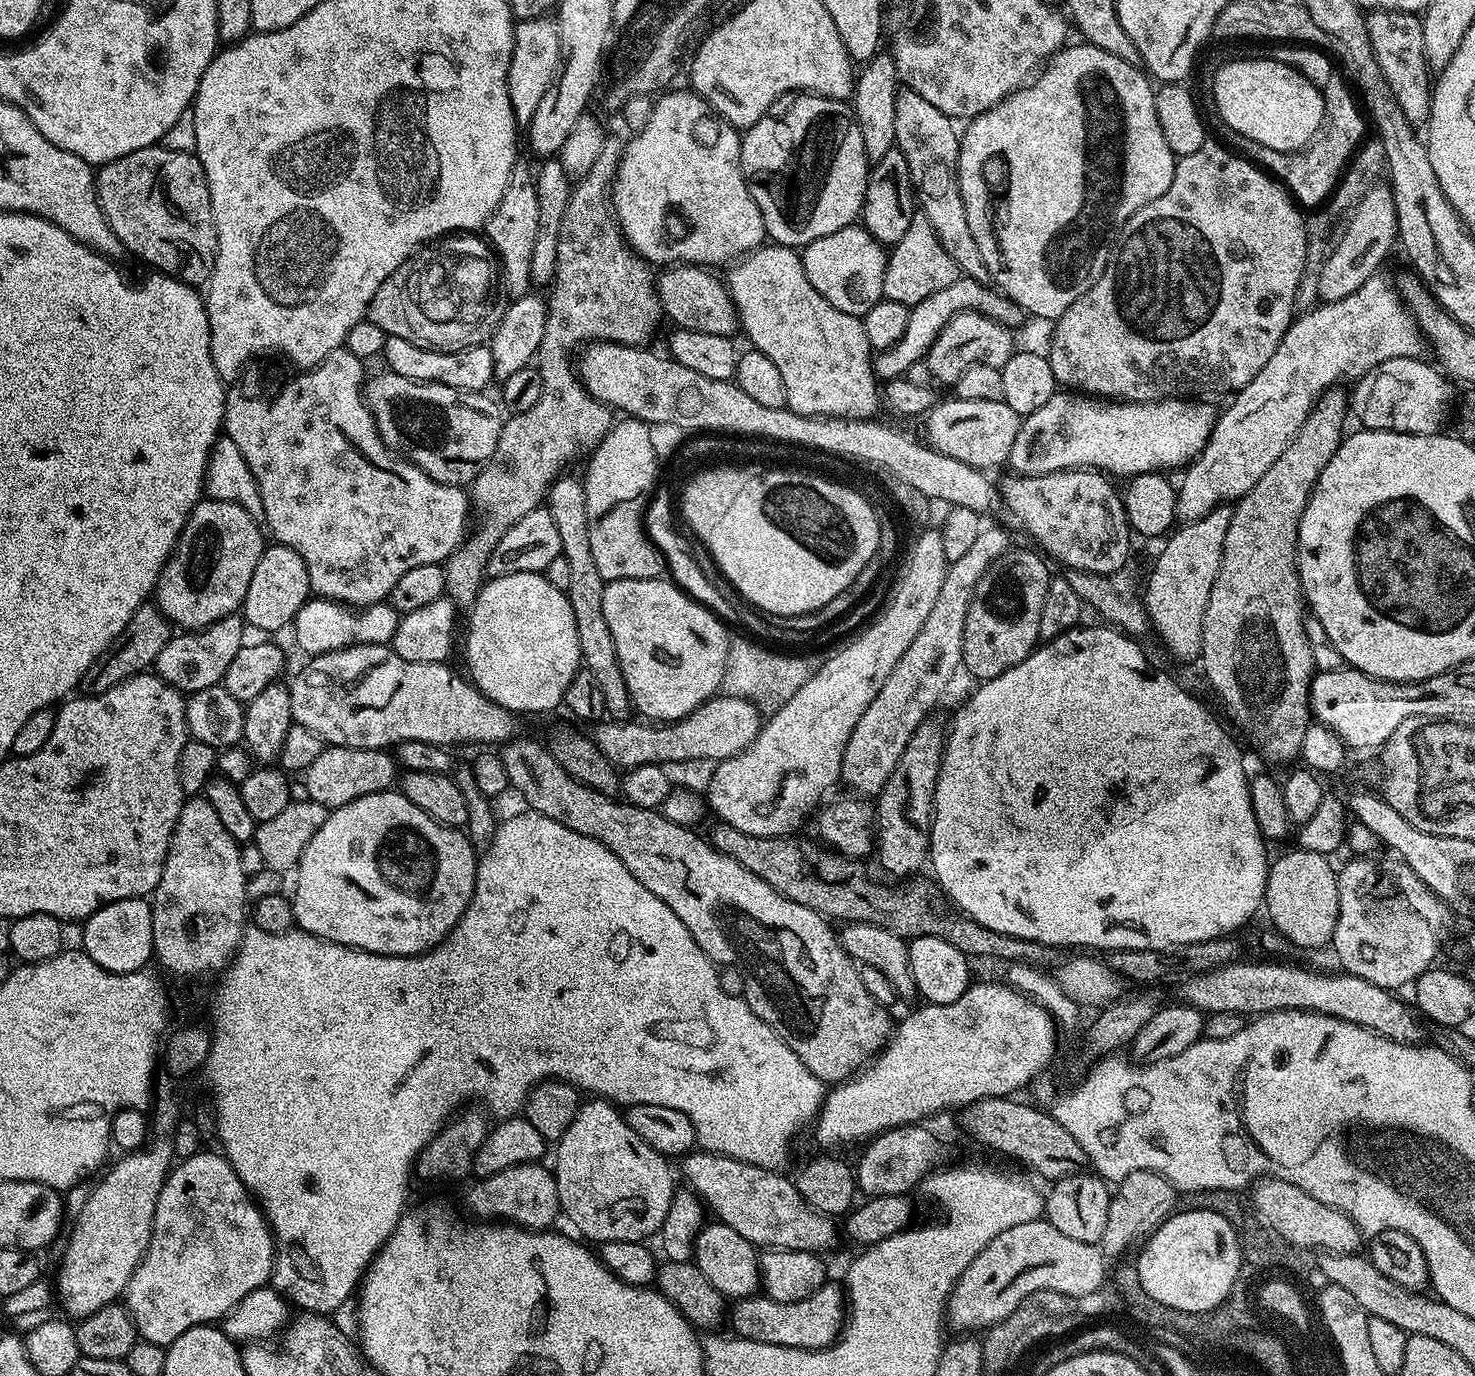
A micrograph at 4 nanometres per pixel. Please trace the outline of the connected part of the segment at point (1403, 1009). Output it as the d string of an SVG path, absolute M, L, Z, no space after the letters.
M1233 962L1225 964L1223 968L1214 968L1210 972L1192 974L1183 981L1179 999L1197 1008L1200 1012L1233 1012L1245 1018L1264 1016L1267 1012L1320 1012L1323 1016L1333 1016L1360 1028L1369 1028L1388 1040L1399 1044L1419 1045L1424 1036L1425 1025L1421 1017L1411 1007L1408 1008L1399 1000L1395 991L1374 986L1374 982L1366 982L1366 978L1339 974L1331 976L1328 972L1310 972L1306 968L1298 968L1292 964L1240 964Z

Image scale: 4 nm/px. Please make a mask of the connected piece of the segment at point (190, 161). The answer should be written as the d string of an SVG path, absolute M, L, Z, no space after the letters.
M153 146L151 148L143 148L142 150L134 150L134 154L126 154L122 158L118 158L109 164L99 165L98 171L95 173L96 178L96 197L102 206L102 214L106 214L106 222L110 222L110 230L114 230L114 234L122 242L127 253L133 252L140 260L145 260L149 264L149 269L155 270L157 273L165 276L175 276L177 280L184 281L185 284L200 286L207 281L212 274L212 267L216 261L216 223L214 222L214 214L210 206L210 190L208 189L208 179L204 173L202 162L191 152L179 152L178 150L170 150L163 146Z

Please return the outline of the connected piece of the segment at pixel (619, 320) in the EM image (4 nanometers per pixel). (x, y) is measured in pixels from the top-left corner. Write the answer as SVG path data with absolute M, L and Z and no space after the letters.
M609 135L598 152L594 166L591 166L587 174L575 181L570 198L566 202L566 210L562 214L562 226L558 226L556 275L550 281L552 293L547 293L546 296L548 313L538 353L542 394L538 394L538 402L534 402L530 410L522 410L505 419L502 430L498 434L498 446L494 446L494 455L472 479L470 504L475 511L476 508L480 511L480 521L477 524L475 521L474 527L442 565L444 591L448 599L456 603L457 609L471 609L472 603L478 598L480 589L486 583L490 554L494 554L494 546L502 542L502 534L506 534L506 530L510 530L510 526L514 526L518 518L526 518L530 510L541 507L545 503L552 483L567 469L564 467L579 452L587 453L595 448L614 423L613 409L600 400L595 400L588 393L580 382L573 361L572 364L568 361L568 355L572 351L575 353L581 346L587 346L598 340L605 340L611 344L647 345L649 343L647 340L655 334L656 327L664 316L664 308L656 293L653 269L648 261L643 260L625 240L624 233L616 223L616 214L612 210L610 199L612 182L616 179L616 170L620 166L620 155L624 153L624 146L623 139L619 140L618 137Z

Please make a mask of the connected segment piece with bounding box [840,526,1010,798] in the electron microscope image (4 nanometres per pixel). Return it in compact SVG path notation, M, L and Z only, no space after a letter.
M983 528L968 553L948 565L942 578L942 590L938 590L938 599L926 622L922 622L918 638L906 646L906 654L898 658L898 666L894 666L882 690L878 690L878 698L874 698L874 702L866 706L866 714L858 718L858 726L854 726L854 734L850 734L840 767L843 783L848 783L853 793L872 798L884 789L886 778L890 778L894 766L898 766L898 758L902 758L902 750L906 750L906 742L910 742L918 726L929 719L928 711L943 698L956 667L959 669L963 665L966 614L974 590L986 569L1010 548L1008 532L1000 528Z

